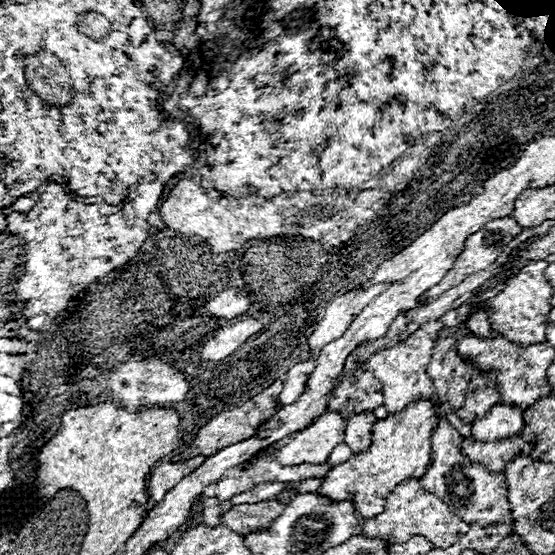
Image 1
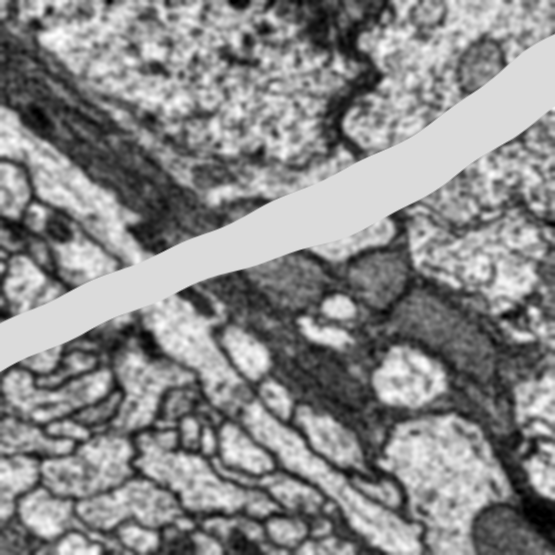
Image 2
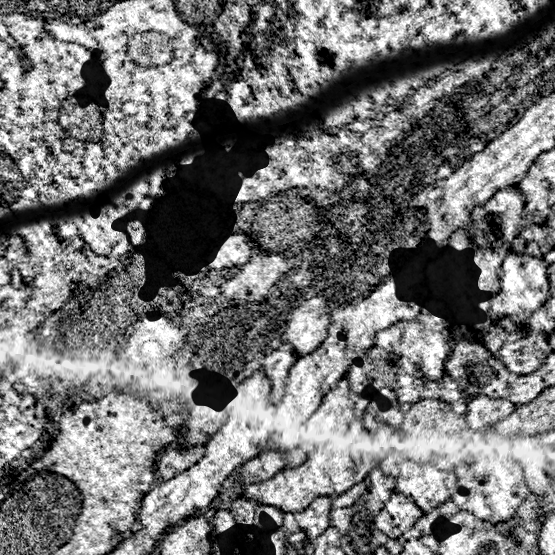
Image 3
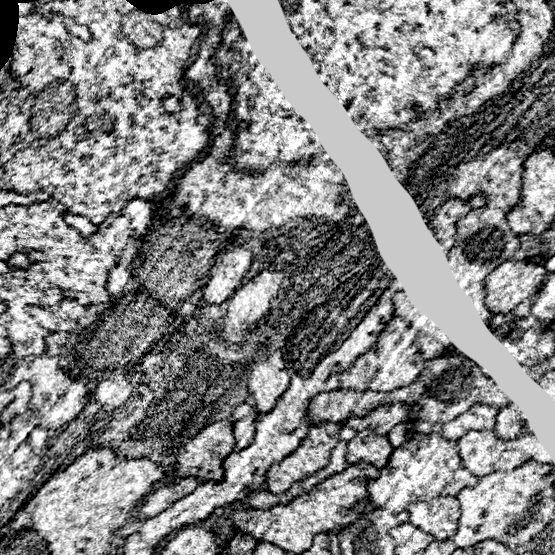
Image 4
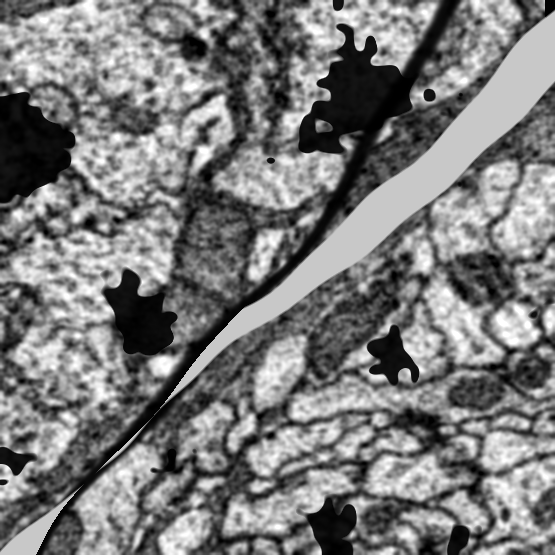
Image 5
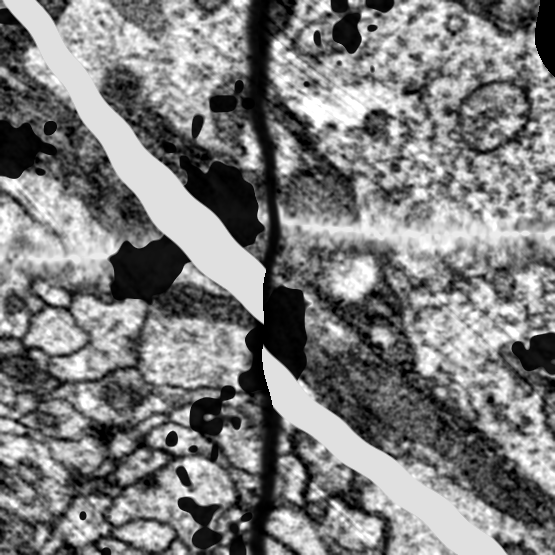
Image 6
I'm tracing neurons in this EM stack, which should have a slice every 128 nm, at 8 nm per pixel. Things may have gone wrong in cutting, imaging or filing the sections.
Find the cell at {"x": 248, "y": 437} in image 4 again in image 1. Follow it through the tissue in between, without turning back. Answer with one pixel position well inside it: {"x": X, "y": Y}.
{"x": 295, "y": 381}

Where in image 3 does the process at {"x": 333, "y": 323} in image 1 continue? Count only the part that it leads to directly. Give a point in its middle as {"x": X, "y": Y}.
{"x": 308, "y": 327}

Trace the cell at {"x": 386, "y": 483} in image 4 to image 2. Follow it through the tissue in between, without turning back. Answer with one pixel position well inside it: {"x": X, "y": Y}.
{"x": 102, "y": 463}

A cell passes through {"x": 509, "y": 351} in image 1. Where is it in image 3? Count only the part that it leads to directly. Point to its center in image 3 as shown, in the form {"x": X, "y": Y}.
{"x": 479, "y": 374}

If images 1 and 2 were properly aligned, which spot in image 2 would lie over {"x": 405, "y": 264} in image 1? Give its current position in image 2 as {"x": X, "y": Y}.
{"x": 144, "y": 241}

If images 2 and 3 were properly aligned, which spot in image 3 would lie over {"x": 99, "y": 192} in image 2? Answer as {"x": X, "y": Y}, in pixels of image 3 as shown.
{"x": 449, "y": 180}

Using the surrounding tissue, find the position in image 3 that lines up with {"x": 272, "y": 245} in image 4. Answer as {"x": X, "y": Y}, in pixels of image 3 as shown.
{"x": 286, "y": 206}

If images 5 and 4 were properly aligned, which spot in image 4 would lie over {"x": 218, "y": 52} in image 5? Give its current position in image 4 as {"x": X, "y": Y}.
{"x": 195, "y": 63}

